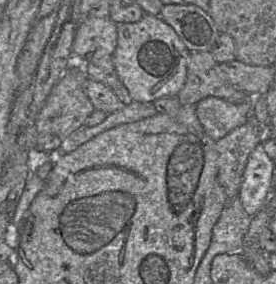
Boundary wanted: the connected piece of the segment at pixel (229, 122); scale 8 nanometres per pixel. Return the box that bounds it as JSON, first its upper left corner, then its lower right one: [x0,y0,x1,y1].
[196,96,253,140]

